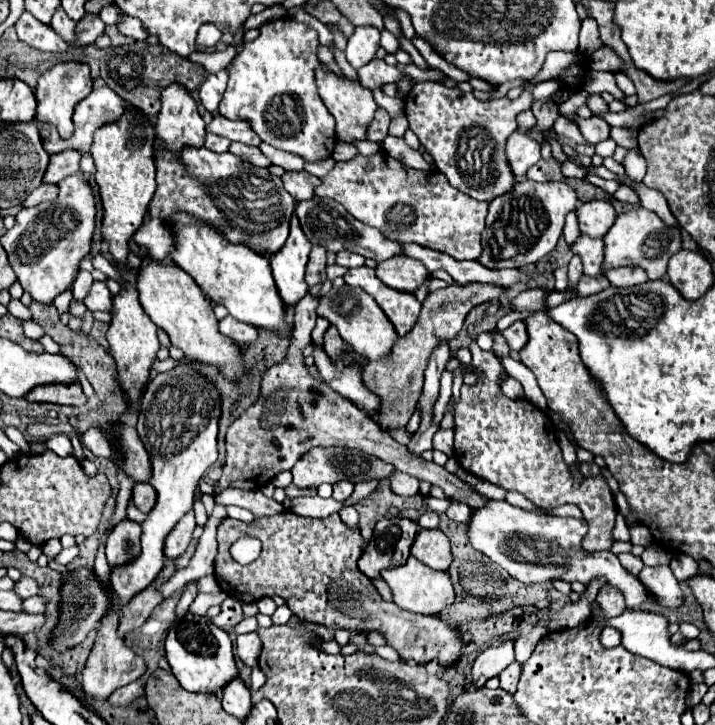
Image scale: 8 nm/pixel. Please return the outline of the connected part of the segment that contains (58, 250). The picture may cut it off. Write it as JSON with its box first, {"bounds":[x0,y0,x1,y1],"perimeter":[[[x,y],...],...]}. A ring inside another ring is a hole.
{"bounds":[2,172,94,304],"perimeter":[[[82,172],[60,180],[58,186],[60,196],[54,202],[22,208],[16,214],[14,228],[2,236],[2,246],[18,282],[40,304],[52,304],[60,292],[72,286],[80,260],[90,252],[94,232],[94,194],[90,184],[82,180]]]}

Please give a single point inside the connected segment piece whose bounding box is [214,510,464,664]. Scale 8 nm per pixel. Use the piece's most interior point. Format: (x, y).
(310, 562)

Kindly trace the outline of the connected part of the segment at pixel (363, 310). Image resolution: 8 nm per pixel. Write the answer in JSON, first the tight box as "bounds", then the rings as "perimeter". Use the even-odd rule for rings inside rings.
{"bounds":[318,284,398,360],"perimeter":[[[346,284],[338,290],[332,288],[328,294],[320,296],[318,316],[328,318],[338,328],[344,342],[348,342],[354,352],[366,356],[368,360],[386,360],[386,356],[390,356],[390,348],[398,340],[398,334],[394,332],[390,320],[382,316],[382,308],[378,308],[378,304],[374,304],[374,298],[360,288],[350,288]]]}

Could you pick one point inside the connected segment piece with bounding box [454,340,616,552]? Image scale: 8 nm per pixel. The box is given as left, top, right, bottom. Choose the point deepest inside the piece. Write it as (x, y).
(511, 443)

